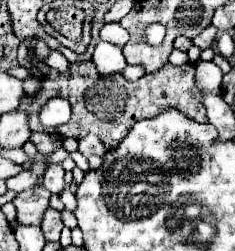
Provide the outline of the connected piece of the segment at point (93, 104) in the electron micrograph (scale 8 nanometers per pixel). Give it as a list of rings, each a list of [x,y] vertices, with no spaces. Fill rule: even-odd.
[[[74,62],[64,74],[52,70],[48,76],[44,76],[40,92],[34,98],[26,96],[20,104],[20,110],[28,110],[30,114],[30,130],[36,132],[40,128],[62,138],[84,138],[86,134],[96,134],[108,150],[112,150],[120,142],[120,138],[126,138],[126,132],[128,128],[132,128],[134,122],[146,116],[156,116],[168,108],[176,108],[188,118],[206,122],[204,106],[200,106],[200,98],[196,98],[194,92],[194,64],[166,64],[156,74],[146,74],[138,82],[126,82],[120,74],[98,74],[92,62]],[[54,96],[66,98],[72,104],[72,118],[68,124],[62,124],[58,128],[42,128],[42,124],[38,122],[40,108]]]

